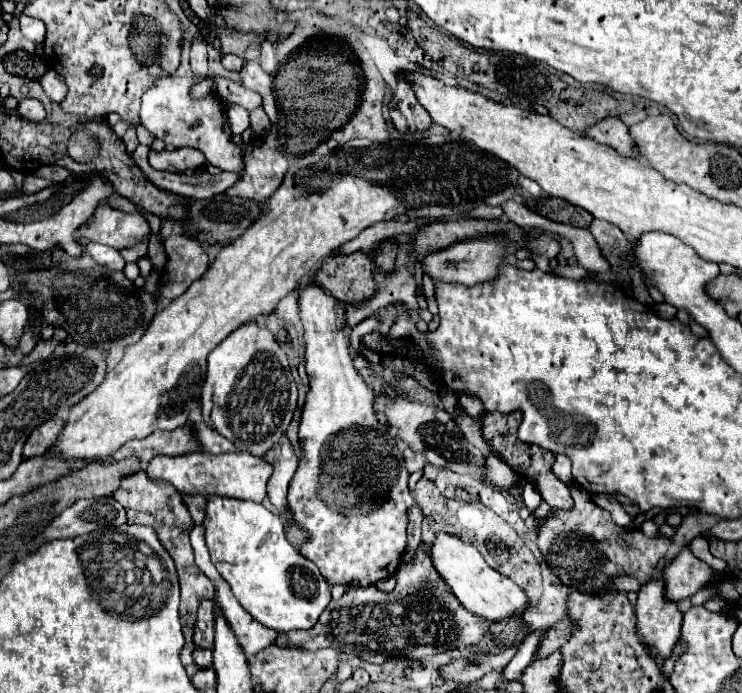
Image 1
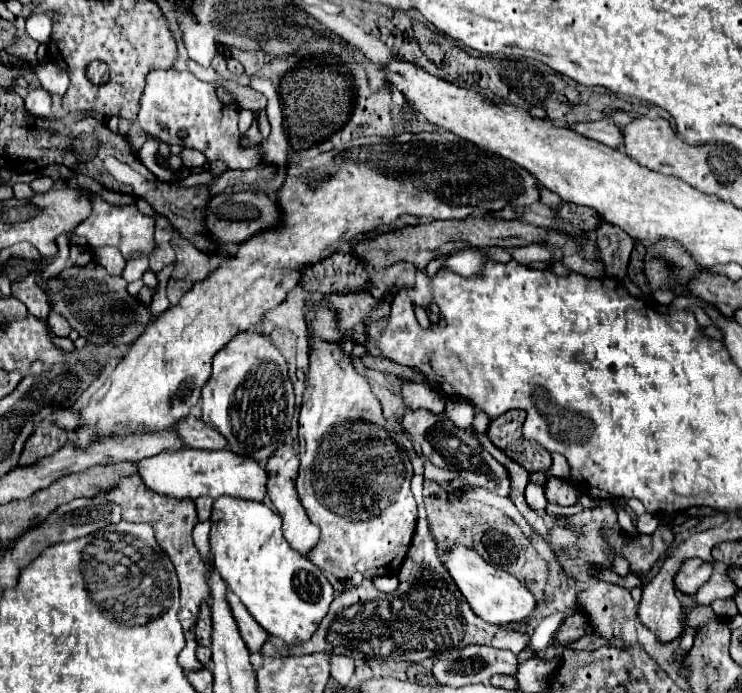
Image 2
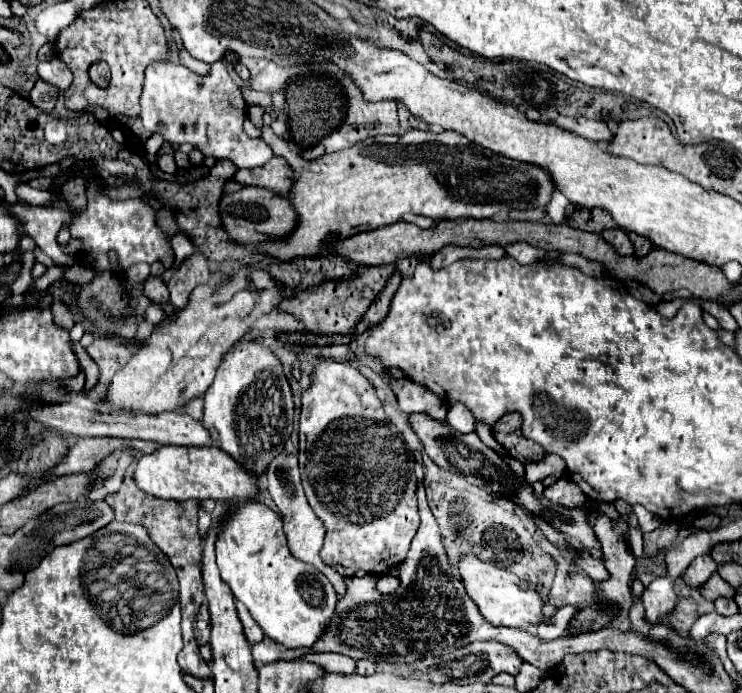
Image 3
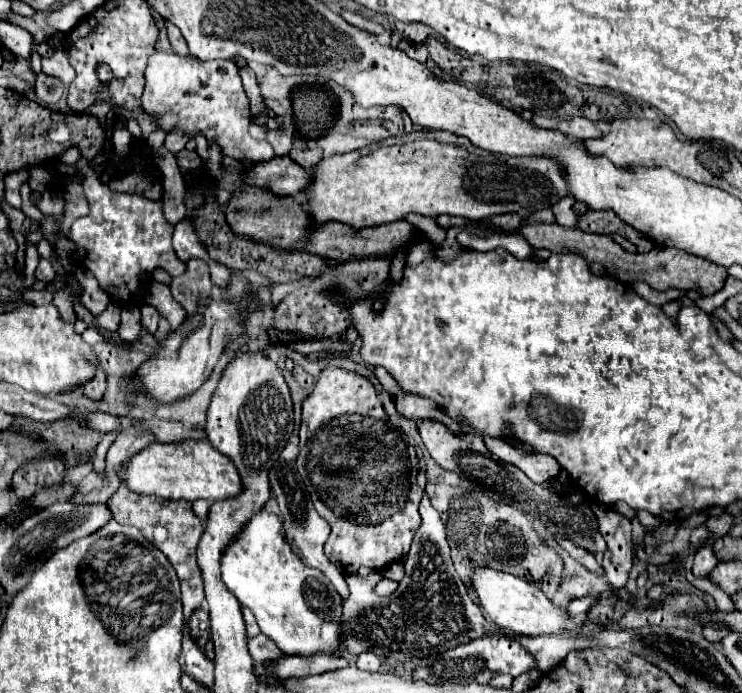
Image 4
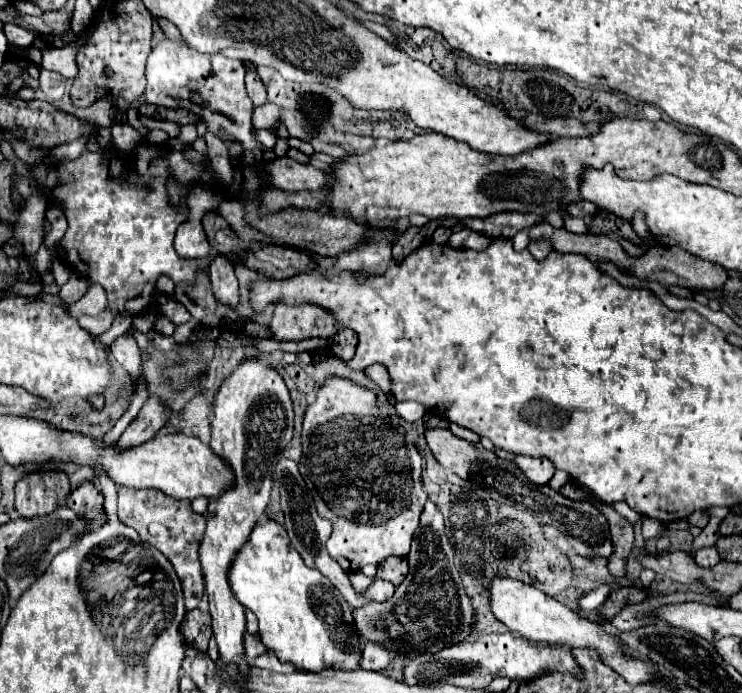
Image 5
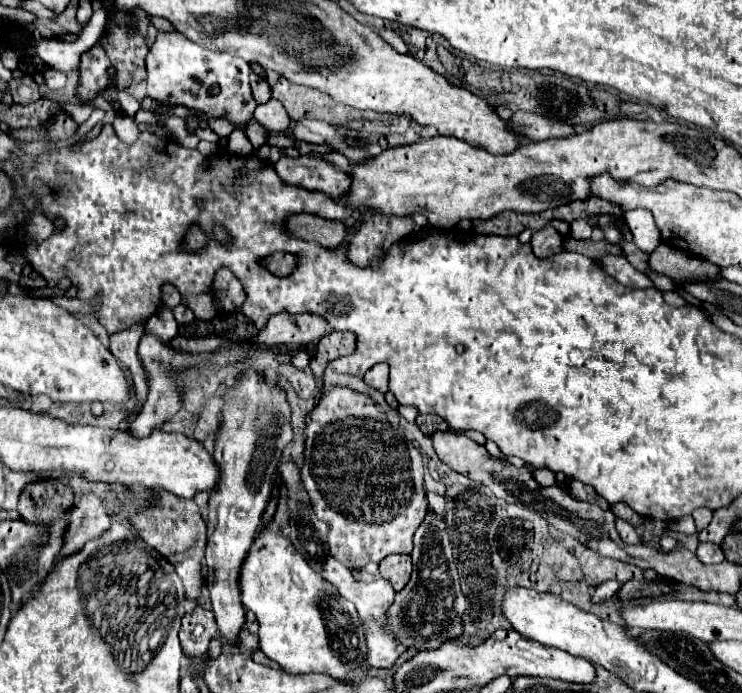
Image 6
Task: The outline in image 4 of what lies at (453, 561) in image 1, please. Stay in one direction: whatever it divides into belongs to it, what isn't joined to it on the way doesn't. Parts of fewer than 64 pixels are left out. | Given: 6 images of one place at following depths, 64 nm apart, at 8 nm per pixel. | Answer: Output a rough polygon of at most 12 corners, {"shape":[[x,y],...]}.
{"shape":[[478,566],[470,586],[508,632],[580,634],[528,580]]}

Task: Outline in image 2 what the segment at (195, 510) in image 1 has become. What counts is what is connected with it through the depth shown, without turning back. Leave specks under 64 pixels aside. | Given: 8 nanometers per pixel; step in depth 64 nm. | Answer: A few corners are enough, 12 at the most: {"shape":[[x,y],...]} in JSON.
{"shape":[[196,498],[198,520],[210,518],[212,498]]}

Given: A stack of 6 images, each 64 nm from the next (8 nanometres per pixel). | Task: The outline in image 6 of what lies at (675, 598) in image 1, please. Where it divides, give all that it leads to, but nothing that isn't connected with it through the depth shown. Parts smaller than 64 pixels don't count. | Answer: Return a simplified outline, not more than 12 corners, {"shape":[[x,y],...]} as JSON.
{"shape":[[700,544],[696,556],[704,564],[718,564],[724,554],[718,544]]}

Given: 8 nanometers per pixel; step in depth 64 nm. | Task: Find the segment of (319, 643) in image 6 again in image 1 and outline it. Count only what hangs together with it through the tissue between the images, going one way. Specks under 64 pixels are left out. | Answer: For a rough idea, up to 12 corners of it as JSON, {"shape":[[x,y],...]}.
{"shape":[[206,500],[210,560],[278,632],[330,602],[316,564],[256,502]]}

